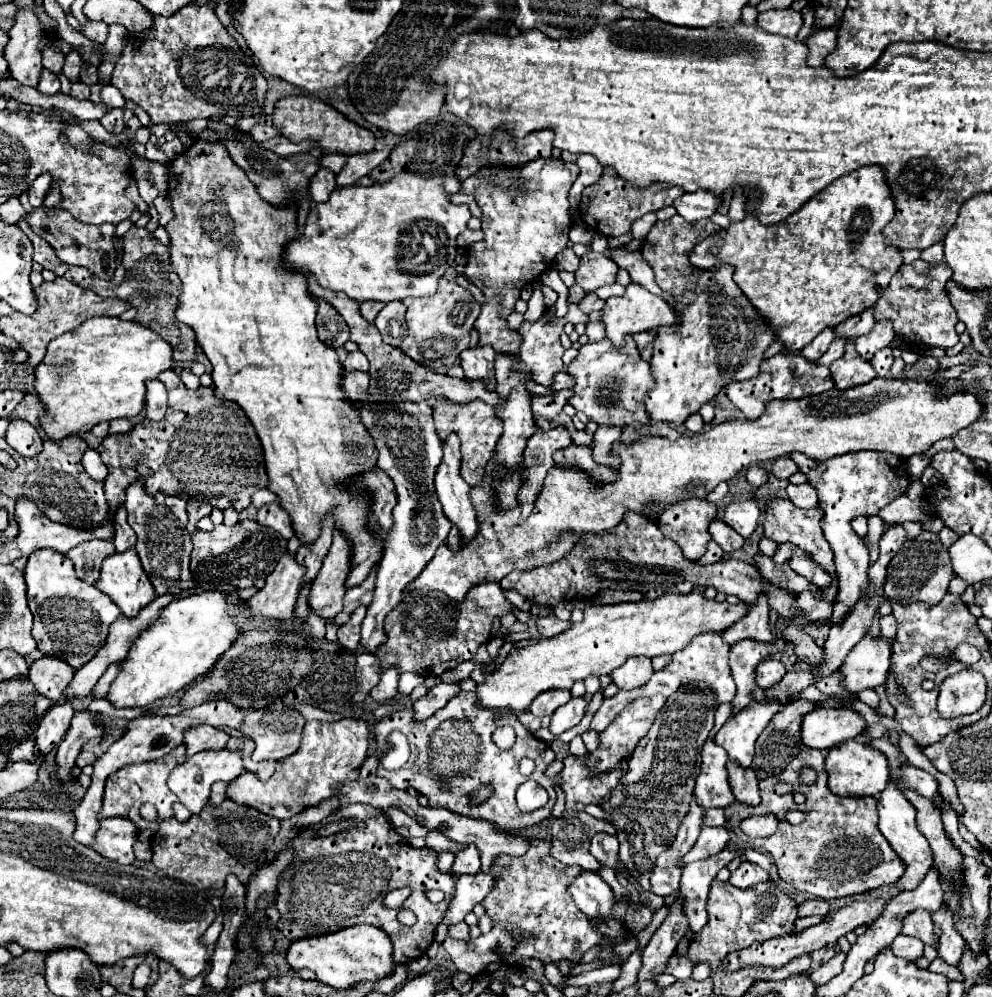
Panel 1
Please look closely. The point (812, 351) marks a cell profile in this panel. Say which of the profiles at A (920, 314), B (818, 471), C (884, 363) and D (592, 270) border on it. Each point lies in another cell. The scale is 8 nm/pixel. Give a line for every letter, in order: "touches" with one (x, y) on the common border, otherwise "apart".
A: apart
B: apart
C: apart
D: apart

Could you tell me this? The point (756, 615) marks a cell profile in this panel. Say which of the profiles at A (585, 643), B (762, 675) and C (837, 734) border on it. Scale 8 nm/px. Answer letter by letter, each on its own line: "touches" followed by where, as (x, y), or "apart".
A: touches (736, 621)
B: apart
C: apart

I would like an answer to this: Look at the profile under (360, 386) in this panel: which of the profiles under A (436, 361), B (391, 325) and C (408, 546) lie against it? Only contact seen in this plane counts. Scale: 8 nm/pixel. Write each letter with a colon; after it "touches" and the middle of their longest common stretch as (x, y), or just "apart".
A: apart
B: apart
C: touches (358, 402)

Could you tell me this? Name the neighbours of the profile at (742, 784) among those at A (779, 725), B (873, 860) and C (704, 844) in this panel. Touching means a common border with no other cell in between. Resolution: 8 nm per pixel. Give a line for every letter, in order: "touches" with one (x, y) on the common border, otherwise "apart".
A: touches (755, 773)
B: touches (752, 806)
C: apart

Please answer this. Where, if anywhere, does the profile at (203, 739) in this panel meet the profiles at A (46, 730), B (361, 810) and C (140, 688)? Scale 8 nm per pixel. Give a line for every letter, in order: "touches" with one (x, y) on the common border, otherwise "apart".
A: apart
B: apart
C: apart

